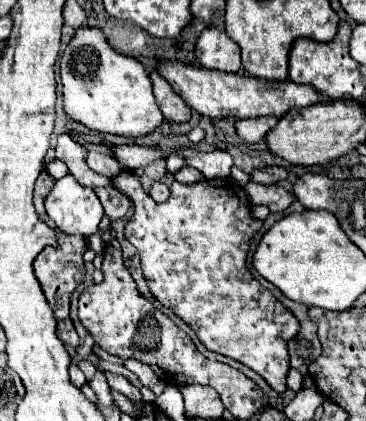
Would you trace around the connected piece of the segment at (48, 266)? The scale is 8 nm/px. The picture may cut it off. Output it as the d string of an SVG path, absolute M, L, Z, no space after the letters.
M59 228L55 230L57 238L59 238L59 248L45 248L37 258L35 258L35 276L43 288L43 294L47 298L47 302L51 304L55 316L57 316L57 336L63 344L77 344L79 336L75 332L75 326L69 318L69 302L71 302L71 294L73 290L83 282L85 276L85 266L83 266L83 252L87 250L87 240L85 236L79 234L63 234L59 232Z

